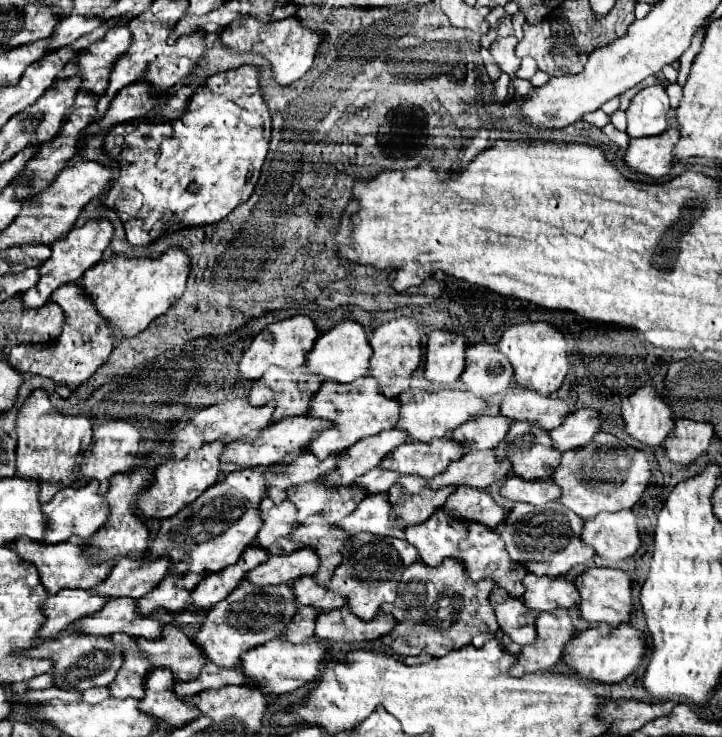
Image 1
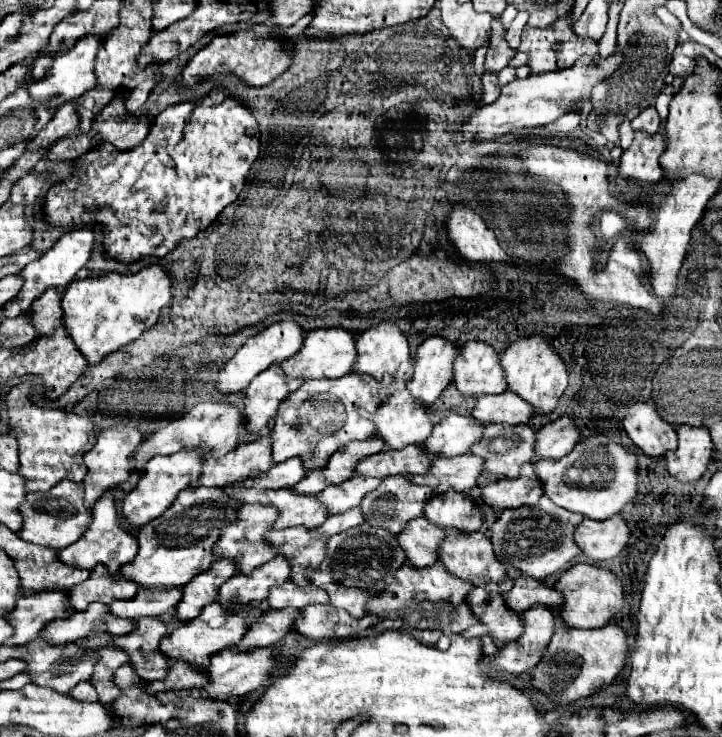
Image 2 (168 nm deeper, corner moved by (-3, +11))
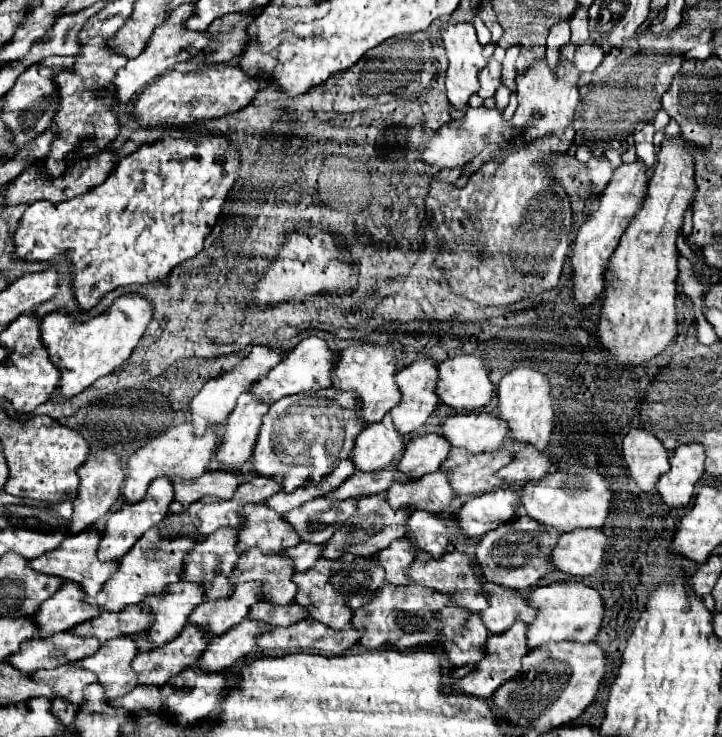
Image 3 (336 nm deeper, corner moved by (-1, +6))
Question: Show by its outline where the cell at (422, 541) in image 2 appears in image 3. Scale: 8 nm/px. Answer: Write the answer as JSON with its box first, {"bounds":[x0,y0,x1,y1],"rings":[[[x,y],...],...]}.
{"bounds":[375,537,419,585],"rings":[[[401,537],[393,541],[387,549],[379,551],[375,559],[383,565],[387,573],[387,583],[391,585],[409,585],[411,579],[405,573],[413,563],[413,557],[419,553],[419,547],[411,537]]]}

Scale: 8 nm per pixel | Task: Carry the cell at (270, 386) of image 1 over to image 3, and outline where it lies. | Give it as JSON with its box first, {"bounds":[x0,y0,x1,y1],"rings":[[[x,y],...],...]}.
{"bounds":[217,391,267,469],"rings":[[[249,391],[239,397],[237,407],[227,419],[223,445],[217,449],[217,459],[225,469],[239,469],[253,455],[253,445],[267,409],[267,401],[255,401]]]}

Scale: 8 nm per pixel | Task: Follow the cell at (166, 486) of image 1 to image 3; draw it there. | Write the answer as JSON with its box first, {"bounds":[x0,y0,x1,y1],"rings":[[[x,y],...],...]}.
{"bounds":[99,475,173,561],"rings":[[[161,475],[161,477],[157,477],[157,479],[149,485],[147,495],[145,495],[141,501],[123,505],[119,511],[115,511],[115,515],[109,517],[109,521],[107,521],[107,525],[105,525],[105,531],[103,531],[101,545],[99,545],[99,559],[101,559],[101,561],[121,559],[121,557],[135,545],[135,541],[137,541],[147,529],[159,525],[159,523],[167,517],[171,501],[173,501],[173,481],[171,481],[167,475]]]}

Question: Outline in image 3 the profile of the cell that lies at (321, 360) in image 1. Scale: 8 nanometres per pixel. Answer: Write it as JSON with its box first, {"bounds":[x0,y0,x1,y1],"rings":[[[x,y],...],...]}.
{"bounds":[251,335,335,403],"rings":[[[309,335],[307,339],[303,339],[301,343],[297,343],[285,357],[285,361],[281,361],[281,365],[275,365],[267,377],[261,377],[255,385],[251,385],[251,393],[259,399],[259,401],[271,401],[275,403],[277,399],[285,397],[285,395],[293,395],[293,393],[303,393],[309,389],[325,389],[331,387],[331,371],[335,367],[335,353],[329,349],[327,341],[317,337],[317,335]]]}

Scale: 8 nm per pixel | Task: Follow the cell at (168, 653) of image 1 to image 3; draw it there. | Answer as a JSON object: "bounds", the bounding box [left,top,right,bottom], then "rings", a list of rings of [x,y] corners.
{"bounds":[81,635,137,701],"rings":[[[123,635],[113,641],[105,641],[95,655],[81,659],[81,667],[97,673],[99,683],[105,685],[105,697],[113,701],[137,687],[137,675],[131,669],[131,661],[135,659],[135,655],[135,639]]]}

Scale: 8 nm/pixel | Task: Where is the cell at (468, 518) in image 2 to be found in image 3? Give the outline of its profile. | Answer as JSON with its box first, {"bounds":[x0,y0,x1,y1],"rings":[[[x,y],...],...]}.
{"bounds":[405,509,451,557],"rings":[[[417,509],[411,513],[405,527],[407,527],[405,535],[413,537],[421,551],[431,553],[433,557],[441,557],[447,551],[451,533],[447,529],[447,519],[443,515]]]}

